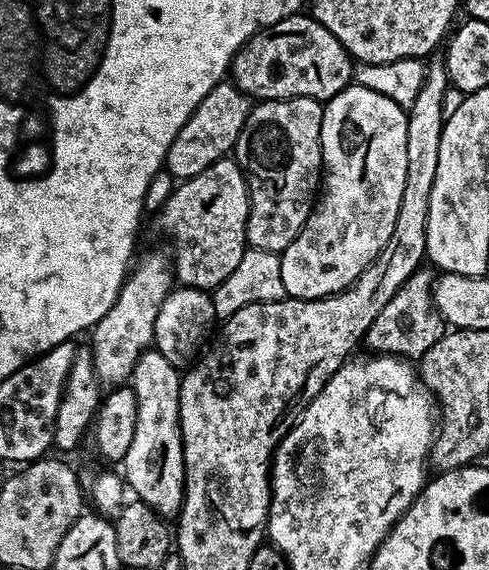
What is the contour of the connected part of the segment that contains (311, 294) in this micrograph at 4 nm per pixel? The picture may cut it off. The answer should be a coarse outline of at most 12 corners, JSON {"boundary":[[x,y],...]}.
{"boundary":[[351,83],[324,104],[322,195],[279,253],[293,300],[378,258],[408,113]]}

